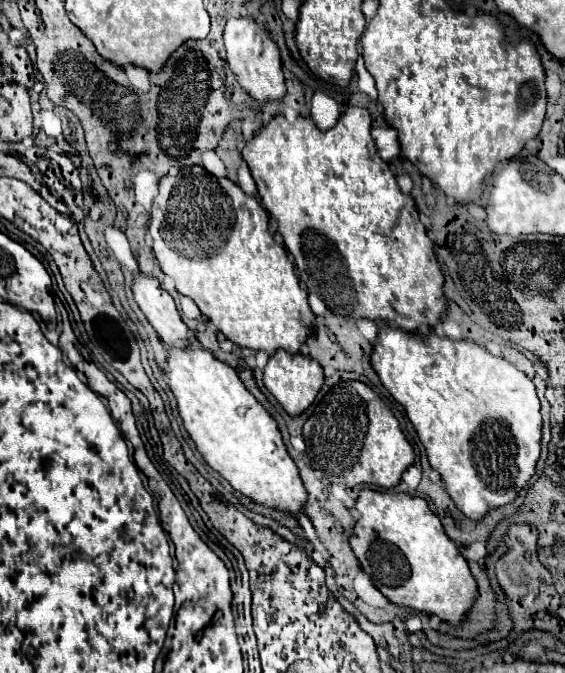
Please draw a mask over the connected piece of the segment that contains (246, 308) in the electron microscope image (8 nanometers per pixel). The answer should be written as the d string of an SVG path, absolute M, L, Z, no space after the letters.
M196 169L176 177L166 175L152 203L150 235L154 239L154 255L162 271L176 281L176 291L190 297L200 307L202 315L206 315L232 343L268 355L276 349L294 355L300 353L300 345L314 331L316 315L308 305L308 293L300 287L288 253L272 239L268 213L256 197L246 195L230 179L216 179Z

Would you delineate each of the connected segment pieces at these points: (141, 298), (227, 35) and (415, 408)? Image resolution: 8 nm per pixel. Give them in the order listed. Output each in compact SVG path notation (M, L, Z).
M138 273L134 279L134 299L148 317L150 325L156 329L158 337L166 345L174 345L178 349L186 349L190 345L188 341L188 327L178 315L178 309L174 305L174 299L160 287L160 283L154 277Z
M246 17L228 19L224 29L224 45L228 53L228 65L240 83L240 87L256 101L274 101L286 95L284 73L280 63L280 51L276 43L268 37L264 25L258 25Z
M390 325L380 327L370 361L382 385L404 407L432 469L442 475L446 491L468 519L482 519L490 509L510 505L518 497L536 473L542 439L540 401L530 377L472 341L452 341L434 333L424 339Z

